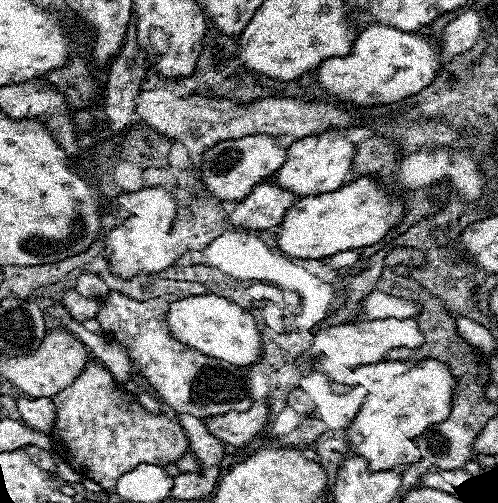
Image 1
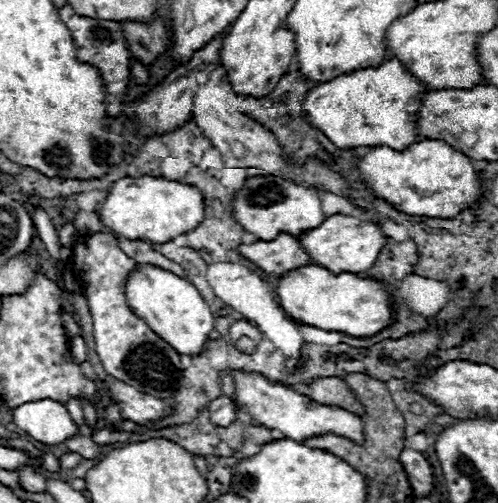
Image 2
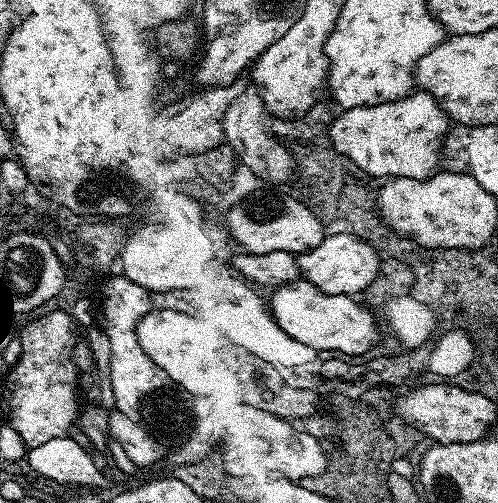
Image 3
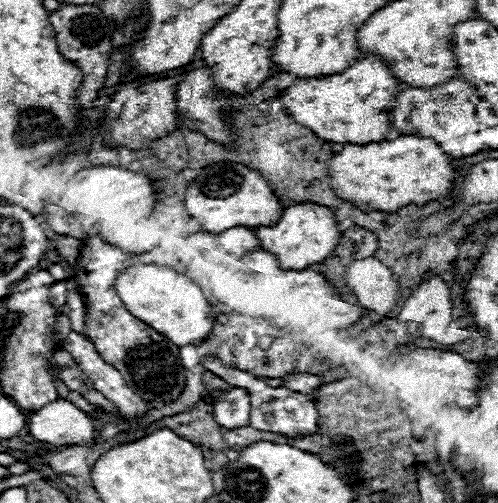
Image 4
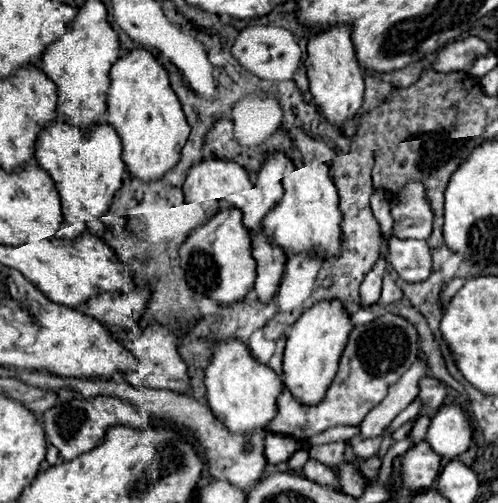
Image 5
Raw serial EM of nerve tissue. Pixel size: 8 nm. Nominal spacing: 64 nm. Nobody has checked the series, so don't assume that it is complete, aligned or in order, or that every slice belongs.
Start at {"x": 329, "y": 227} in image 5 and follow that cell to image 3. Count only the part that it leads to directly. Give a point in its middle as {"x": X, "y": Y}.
{"x": 332, "y": 323}

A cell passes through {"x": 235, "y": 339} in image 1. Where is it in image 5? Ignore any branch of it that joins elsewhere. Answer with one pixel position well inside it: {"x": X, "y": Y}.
{"x": 313, "y": 347}

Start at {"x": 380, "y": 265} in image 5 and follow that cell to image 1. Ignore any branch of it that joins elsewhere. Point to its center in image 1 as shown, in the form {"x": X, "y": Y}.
{"x": 352, "y": 346}

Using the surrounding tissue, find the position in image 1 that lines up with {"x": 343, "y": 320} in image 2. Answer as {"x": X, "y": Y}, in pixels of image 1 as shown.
{"x": 345, "y": 239}

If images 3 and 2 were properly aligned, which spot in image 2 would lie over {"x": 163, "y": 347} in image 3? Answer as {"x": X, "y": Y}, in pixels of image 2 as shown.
{"x": 141, "y": 299}

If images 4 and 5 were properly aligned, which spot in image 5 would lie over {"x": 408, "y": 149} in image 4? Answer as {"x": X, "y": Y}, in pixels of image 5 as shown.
{"x": 117, "y": 93}

